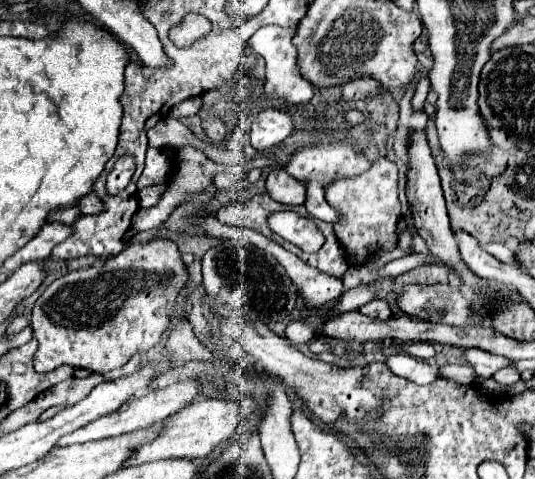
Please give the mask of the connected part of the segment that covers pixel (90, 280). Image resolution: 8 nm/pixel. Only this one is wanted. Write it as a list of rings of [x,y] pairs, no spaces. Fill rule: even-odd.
[[[131,242],[117,256],[109,258],[101,268],[75,270],[61,278],[57,278],[35,302],[31,312],[31,328],[33,336],[39,342],[39,350],[35,354],[35,370],[49,372],[61,364],[87,368],[91,372],[103,374],[113,368],[121,368],[131,360],[131,356],[145,354],[153,348],[167,330],[171,316],[177,308],[177,298],[181,290],[187,286],[189,272],[183,260],[179,258],[177,244],[171,242]]]

